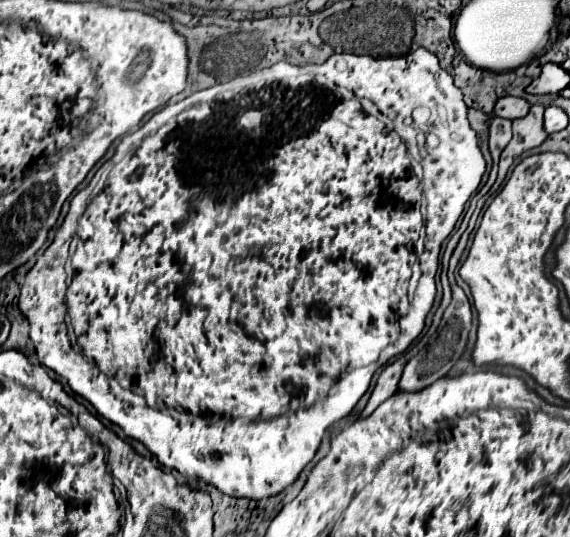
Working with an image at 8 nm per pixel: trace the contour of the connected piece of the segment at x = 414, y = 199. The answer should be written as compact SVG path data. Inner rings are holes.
M424 47L402 57L374 59L370 55L334 53L318 65L298 67L276 63L240 75L240 87L236 87L236 91L234 83L220 83L196 91L180 103L162 107L138 131L122 139L114 157L108 159L87 187L72 198L69 212L56 231L54 241L26 273L20 293L20 311L28 317L30 339L40 363L56 371L60 377L66 377L76 395L90 401L98 415L118 425L128 437L142 441L164 467L176 469L188 479L204 481L232 497L262 499L280 493L294 483L300 471L312 461L328 425L346 417L354 409L352 405L356 405L368 391L368 383L376 369L394 355L406 351L424 329L424 319L432 309L437 291L434 277L442 241L452 233L464 203L478 189L482 173L486 171L486 161L480 153L476 133L466 119L466 111L468 107L462 99L462 91L454 85L450 73L440 67L438 57ZM402 115L410 117L410 123L416 127L416 136L420 136L417 125L428 125L428 120L432 120L427 128L433 133L425 133L424 142L418 143L420 151L426 155L422 165L408 154L404 141L393 130L392 117ZM308 185L310 189L328 187L328 191L308 191ZM71 257L74 277L68 285L64 265ZM64 307L78 337L80 353L74 353L72 349L64 323Z

